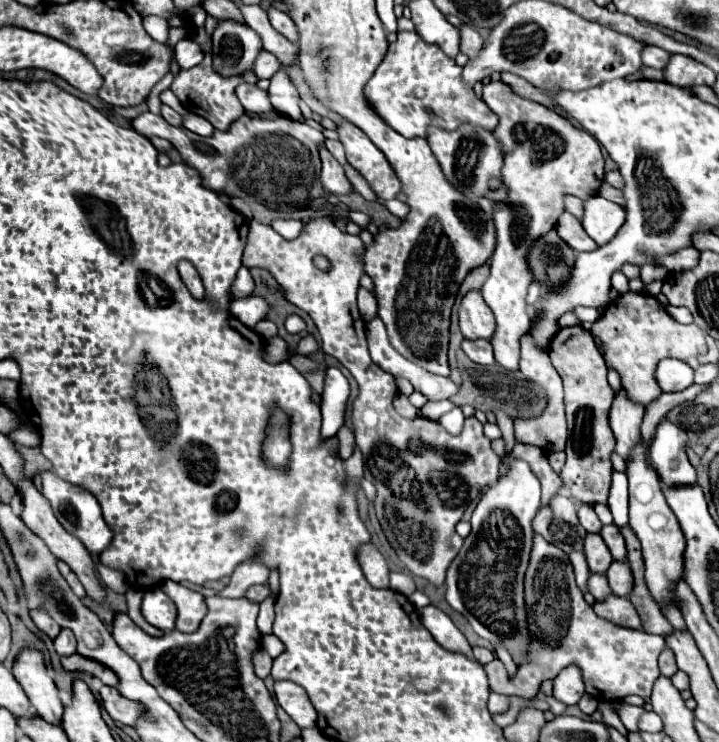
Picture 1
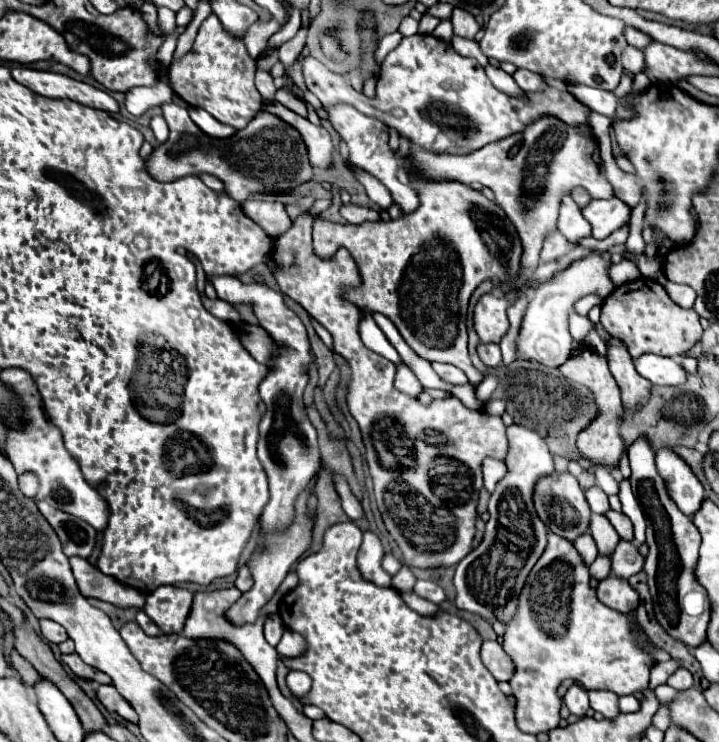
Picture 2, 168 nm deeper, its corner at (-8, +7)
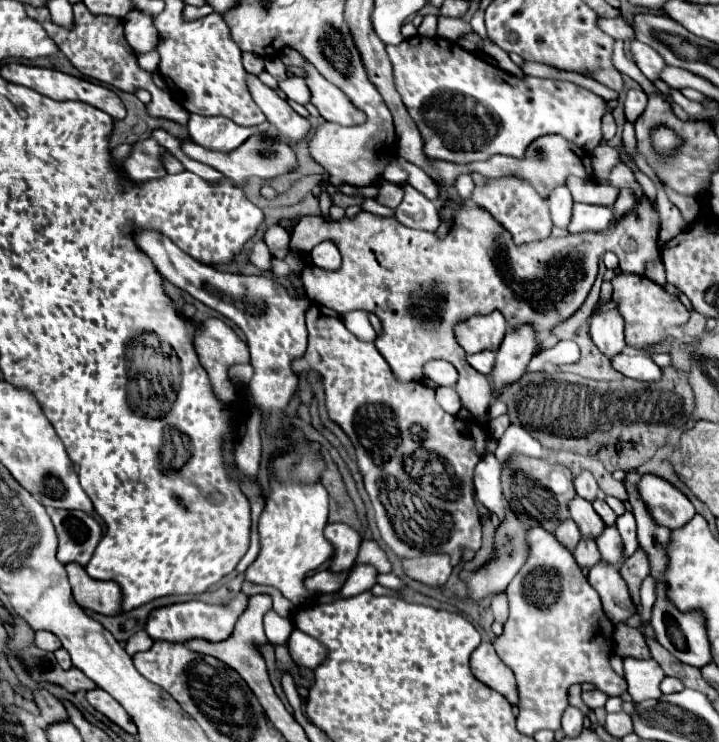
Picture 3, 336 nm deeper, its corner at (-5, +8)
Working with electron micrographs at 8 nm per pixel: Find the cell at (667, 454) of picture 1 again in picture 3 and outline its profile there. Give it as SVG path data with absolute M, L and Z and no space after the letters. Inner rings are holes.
M641 475L635 487L639 499L643 501L643 505L647 505L649 515L659 527L675 531L681 529L695 515L691 501L661 477Z

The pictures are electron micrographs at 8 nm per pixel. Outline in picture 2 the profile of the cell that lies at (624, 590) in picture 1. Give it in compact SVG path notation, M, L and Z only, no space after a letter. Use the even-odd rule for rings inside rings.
M620 540L620 544L612 554L612 574L628 580L630 576L638 574L642 566L644 566L644 558L640 556L638 548L626 540Z

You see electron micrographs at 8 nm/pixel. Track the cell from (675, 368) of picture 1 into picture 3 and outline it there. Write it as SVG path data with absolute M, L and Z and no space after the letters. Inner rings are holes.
M645 351L617 353L615 357L611 357L611 367L621 375L639 381L657 381L661 377L661 369L651 361Z

